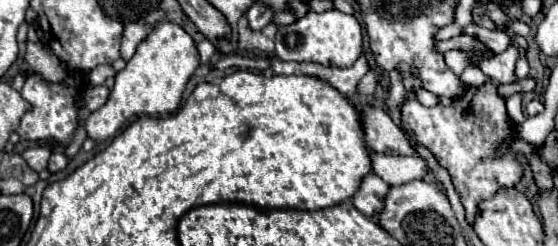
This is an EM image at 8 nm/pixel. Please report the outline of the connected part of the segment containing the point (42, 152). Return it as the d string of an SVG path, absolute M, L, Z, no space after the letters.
M35 146L35 148L27 148L21 156L23 156L23 160L25 160L35 172L41 172L41 170L45 170L45 166L47 166L47 160L49 160L49 156L51 156L51 150L45 148L45 146Z

